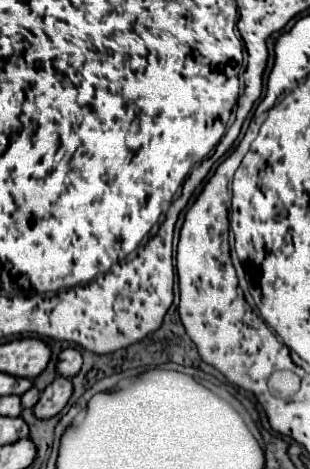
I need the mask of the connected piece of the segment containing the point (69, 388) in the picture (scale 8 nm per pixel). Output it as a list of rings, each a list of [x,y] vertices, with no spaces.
[[[56,376],[54,382],[42,392],[42,398],[34,406],[34,414],[38,418],[52,418],[52,416],[56,416],[68,404],[72,392],[74,392],[72,380],[68,380],[64,376]]]

